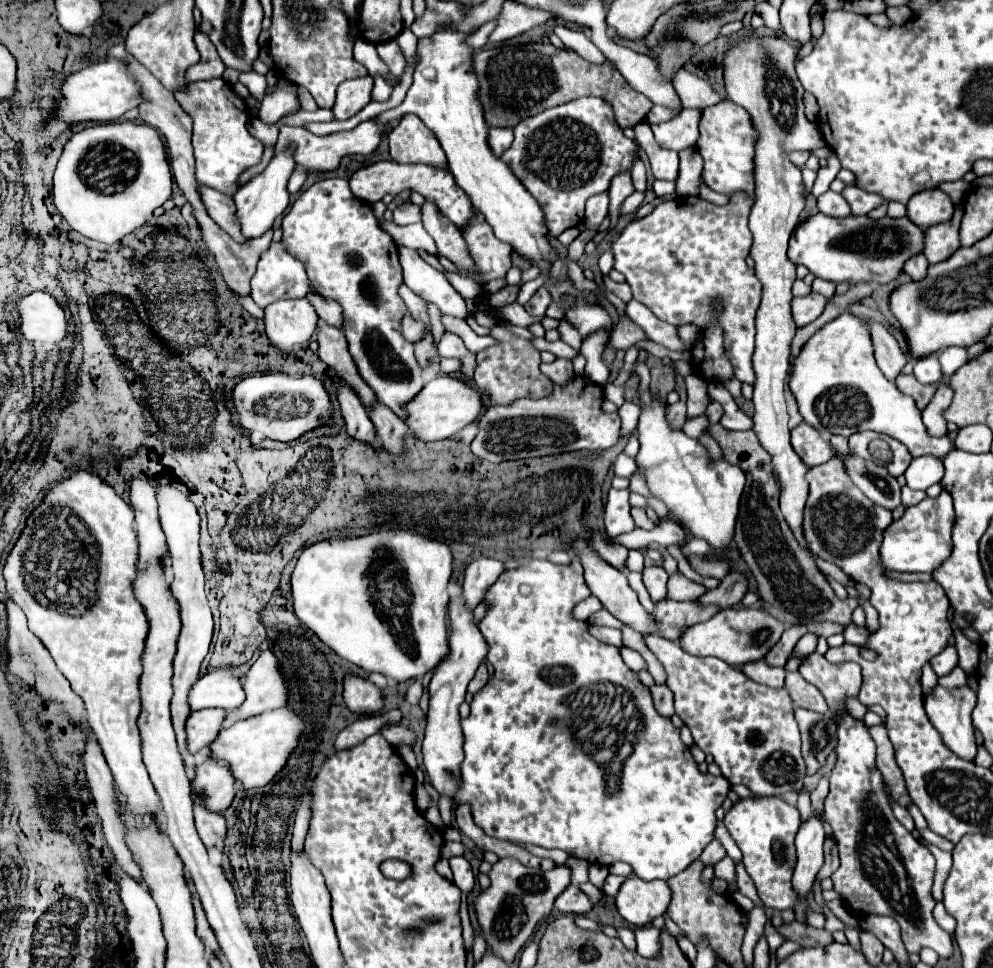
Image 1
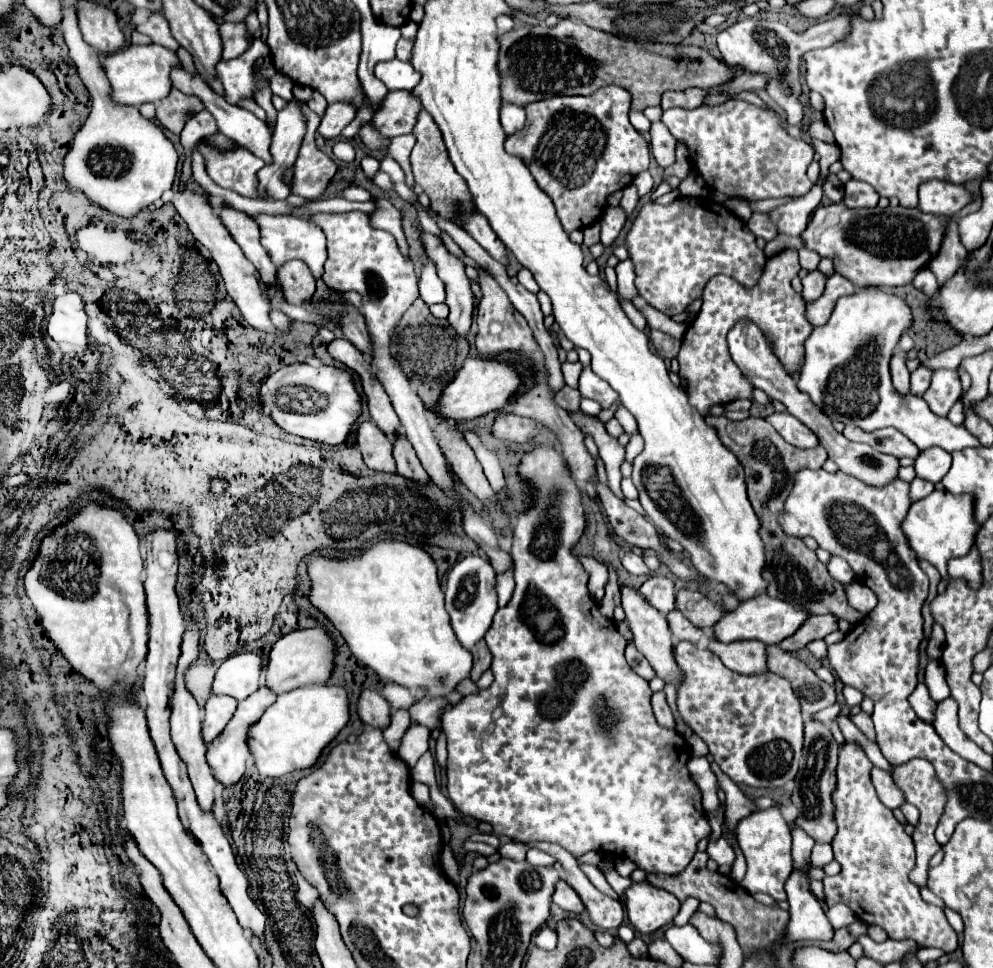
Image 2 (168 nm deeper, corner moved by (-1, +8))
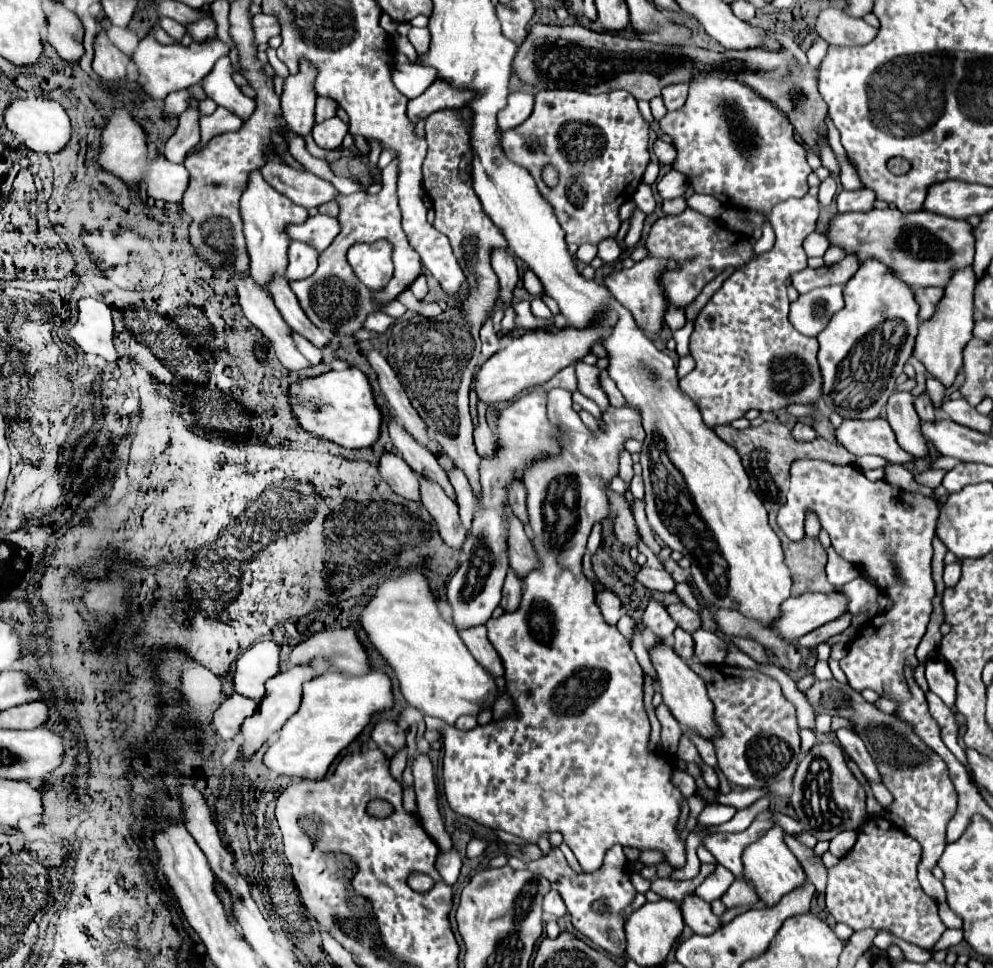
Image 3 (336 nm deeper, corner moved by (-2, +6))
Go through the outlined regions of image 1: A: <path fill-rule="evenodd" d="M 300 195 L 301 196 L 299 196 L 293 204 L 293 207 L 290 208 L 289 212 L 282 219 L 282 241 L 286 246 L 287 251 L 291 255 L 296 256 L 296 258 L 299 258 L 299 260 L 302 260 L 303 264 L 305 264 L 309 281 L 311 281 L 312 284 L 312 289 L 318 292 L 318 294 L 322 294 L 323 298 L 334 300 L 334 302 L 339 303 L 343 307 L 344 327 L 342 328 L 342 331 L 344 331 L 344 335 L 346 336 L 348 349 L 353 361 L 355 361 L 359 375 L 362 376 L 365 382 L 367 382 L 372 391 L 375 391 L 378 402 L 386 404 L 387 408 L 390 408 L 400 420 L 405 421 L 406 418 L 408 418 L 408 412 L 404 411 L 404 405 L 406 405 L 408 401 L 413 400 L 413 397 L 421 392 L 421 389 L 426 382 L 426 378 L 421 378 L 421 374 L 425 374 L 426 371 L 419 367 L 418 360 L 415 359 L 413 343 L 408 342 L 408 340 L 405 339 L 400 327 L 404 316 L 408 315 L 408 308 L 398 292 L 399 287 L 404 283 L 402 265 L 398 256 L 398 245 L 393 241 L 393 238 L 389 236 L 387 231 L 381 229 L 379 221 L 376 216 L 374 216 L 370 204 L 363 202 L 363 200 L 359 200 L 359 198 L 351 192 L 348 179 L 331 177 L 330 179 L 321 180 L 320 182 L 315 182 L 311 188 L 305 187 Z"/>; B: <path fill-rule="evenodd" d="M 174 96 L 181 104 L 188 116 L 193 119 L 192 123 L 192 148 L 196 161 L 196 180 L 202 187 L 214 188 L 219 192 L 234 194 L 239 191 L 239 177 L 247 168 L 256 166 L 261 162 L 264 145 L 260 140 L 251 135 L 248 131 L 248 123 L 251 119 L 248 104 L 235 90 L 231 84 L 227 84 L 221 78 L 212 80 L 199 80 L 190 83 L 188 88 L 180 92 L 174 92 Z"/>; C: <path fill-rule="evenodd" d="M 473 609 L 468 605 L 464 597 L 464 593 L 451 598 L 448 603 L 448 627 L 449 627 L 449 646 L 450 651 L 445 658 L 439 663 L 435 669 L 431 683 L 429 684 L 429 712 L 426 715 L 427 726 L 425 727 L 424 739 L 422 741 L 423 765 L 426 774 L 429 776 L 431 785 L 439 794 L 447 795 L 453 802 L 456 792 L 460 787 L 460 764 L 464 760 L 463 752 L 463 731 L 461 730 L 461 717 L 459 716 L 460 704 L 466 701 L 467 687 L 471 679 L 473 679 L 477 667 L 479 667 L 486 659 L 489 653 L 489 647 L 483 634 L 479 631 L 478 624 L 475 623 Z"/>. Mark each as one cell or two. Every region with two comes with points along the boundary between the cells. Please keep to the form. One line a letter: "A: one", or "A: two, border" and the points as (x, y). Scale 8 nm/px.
A: one
B: one
C: one

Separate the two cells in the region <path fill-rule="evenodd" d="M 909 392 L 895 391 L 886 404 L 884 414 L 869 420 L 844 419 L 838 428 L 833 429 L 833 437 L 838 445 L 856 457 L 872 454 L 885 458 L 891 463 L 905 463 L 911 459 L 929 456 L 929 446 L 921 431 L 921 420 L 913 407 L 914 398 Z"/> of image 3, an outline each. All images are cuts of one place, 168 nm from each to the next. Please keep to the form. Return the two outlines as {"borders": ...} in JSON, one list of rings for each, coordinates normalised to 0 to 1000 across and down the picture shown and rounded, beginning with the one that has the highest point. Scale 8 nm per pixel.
{"borders":[[[[901,404],[891,420],[891,431],[901,447],[903,459],[916,469],[917,474],[936,471],[936,461],[927,445],[927,434],[919,420],[920,411],[915,405]]],[[[891,428],[875,434],[850,433],[844,442],[839,443],[839,451],[844,460],[862,472],[878,469],[897,478],[917,475],[916,469],[903,459]]]]}

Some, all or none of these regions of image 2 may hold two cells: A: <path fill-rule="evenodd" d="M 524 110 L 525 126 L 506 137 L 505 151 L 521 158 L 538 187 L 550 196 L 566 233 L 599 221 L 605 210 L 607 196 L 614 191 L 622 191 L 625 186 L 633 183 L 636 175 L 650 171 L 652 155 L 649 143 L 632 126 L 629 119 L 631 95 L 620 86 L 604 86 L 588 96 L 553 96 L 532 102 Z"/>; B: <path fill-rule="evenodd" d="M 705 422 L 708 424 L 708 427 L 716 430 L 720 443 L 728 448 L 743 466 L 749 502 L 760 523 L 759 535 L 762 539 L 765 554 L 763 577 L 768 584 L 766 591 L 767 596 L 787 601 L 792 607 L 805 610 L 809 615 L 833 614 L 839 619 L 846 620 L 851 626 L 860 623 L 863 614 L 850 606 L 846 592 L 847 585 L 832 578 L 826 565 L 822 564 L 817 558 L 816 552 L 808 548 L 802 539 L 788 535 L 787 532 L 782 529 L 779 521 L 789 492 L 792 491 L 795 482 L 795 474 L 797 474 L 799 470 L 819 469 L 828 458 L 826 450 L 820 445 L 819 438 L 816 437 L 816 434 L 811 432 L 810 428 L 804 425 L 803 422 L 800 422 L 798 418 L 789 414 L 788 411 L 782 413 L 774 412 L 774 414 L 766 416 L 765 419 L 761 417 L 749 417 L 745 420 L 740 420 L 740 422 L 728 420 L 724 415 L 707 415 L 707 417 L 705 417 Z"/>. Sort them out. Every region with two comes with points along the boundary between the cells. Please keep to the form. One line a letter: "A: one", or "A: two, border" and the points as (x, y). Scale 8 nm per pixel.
A: one
B: two, border (765, 418), (792, 446), (808, 449), (819, 445)

